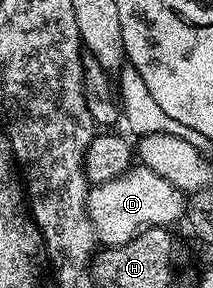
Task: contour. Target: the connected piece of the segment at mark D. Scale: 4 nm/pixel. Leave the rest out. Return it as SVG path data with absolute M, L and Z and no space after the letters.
M136 163L128 172L88 191L88 218L94 227L99 244L104 247L121 245L139 237L145 229L172 227L186 213L186 195L170 179L154 175L150 167Z

